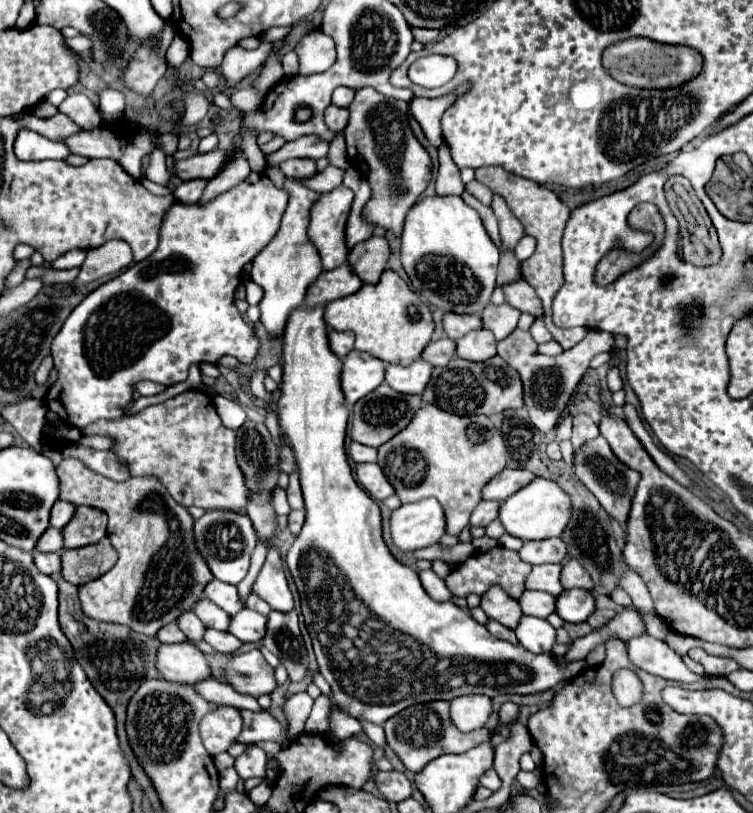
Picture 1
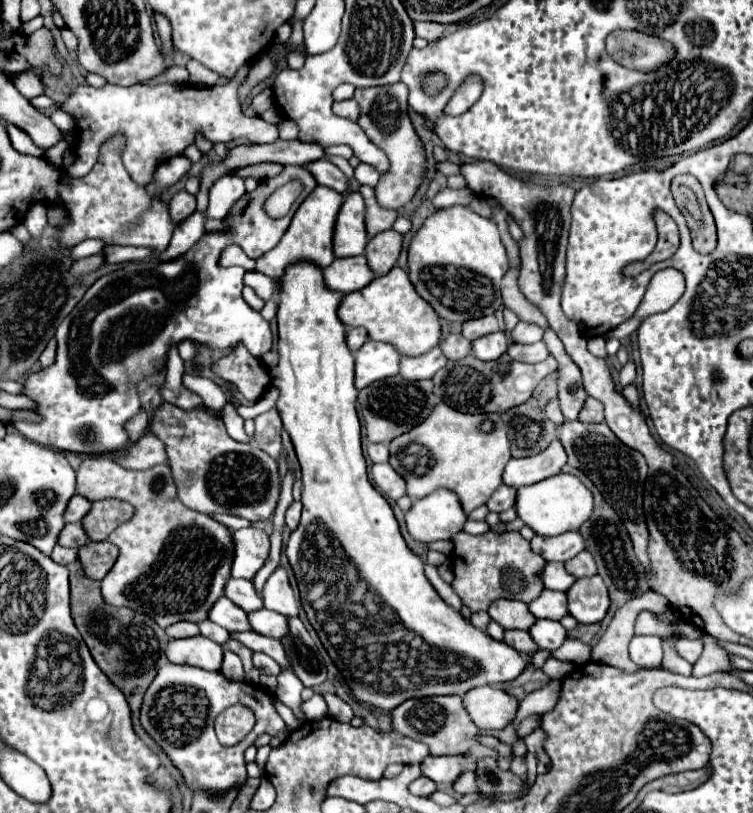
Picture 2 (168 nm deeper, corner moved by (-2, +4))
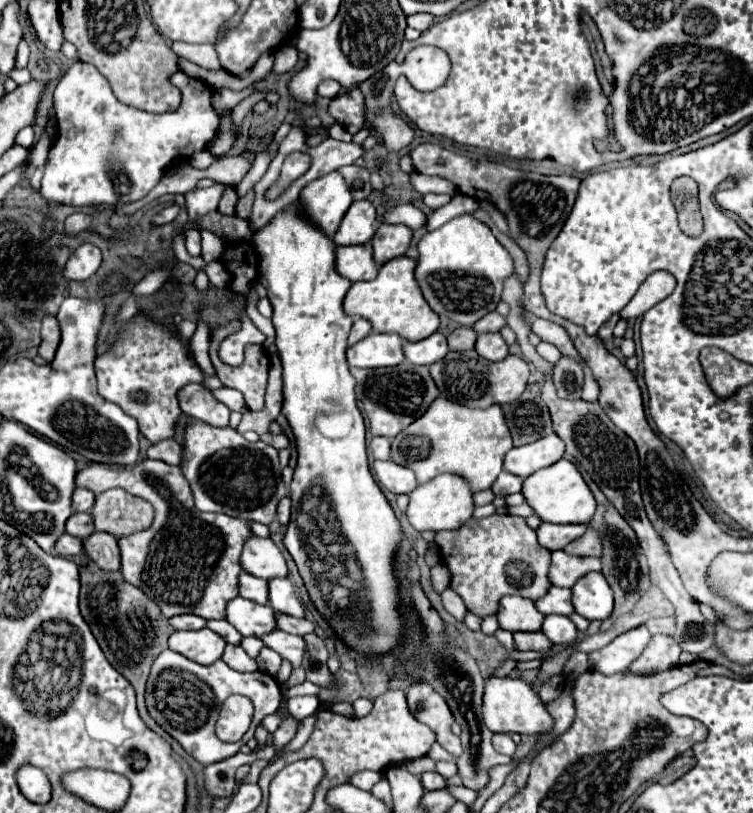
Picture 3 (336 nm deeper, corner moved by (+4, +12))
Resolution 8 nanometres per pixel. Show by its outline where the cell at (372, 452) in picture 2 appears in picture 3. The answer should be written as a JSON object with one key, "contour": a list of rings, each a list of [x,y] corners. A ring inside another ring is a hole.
{"contour":[[[374,437],[370,443],[374,459],[390,459],[390,443],[388,437]]]}

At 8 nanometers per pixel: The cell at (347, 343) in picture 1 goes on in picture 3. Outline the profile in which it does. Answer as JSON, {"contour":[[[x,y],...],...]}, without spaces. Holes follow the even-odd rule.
{"contour":[[[356,317],[356,319],[354,319],[354,325],[352,325],[352,331],[350,331],[350,337],[348,337],[348,345],[358,343],[358,341],[360,341],[360,339],[364,339],[370,331],[372,331],[370,321]]]}

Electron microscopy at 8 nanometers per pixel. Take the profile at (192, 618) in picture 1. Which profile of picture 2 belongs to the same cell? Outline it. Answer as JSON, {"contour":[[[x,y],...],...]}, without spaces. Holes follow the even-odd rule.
{"contour":[[[210,619],[200,621],[200,623],[198,623],[198,627],[200,627],[200,635],[204,635],[204,637],[208,637],[208,639],[212,639],[212,641],[220,643],[220,645],[222,645],[224,641],[228,641],[228,631],[226,631],[224,627],[220,627],[220,625],[212,623]]]}

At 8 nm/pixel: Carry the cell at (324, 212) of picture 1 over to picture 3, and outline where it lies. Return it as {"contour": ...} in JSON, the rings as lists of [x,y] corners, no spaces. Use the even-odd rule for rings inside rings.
{"contour":[[[354,201],[342,219],[334,243],[336,245],[358,245],[368,243],[378,229],[376,209],[370,201]]]}

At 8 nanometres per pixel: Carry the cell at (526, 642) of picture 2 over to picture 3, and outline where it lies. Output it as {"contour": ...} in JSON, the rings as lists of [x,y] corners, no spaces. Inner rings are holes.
{"contour":[[[542,631],[514,633],[514,641],[518,651],[540,651],[542,655],[546,655],[552,649],[552,641]]]}

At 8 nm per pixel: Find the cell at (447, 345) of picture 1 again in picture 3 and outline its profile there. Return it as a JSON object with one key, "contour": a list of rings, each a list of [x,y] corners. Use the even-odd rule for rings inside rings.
{"contour":[[[458,327],[448,335],[448,347],[450,351],[470,351],[474,349],[476,339],[478,339],[478,333],[474,333],[474,329]]]}

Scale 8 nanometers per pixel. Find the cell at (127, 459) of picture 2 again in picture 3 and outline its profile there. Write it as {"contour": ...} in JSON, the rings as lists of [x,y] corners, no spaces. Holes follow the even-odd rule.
{"contour":[[[174,439],[160,441],[156,445],[150,445],[148,457],[150,459],[160,459],[160,461],[170,463],[170,465],[180,465],[180,461],[182,461],[182,445],[176,443]]]}

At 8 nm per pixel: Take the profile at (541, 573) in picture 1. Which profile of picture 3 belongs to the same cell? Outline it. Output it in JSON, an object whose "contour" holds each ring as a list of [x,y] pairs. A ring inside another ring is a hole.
{"contour":[[[554,551],[552,553],[552,565],[550,565],[550,581],[558,587],[574,587],[580,577],[584,577],[590,571],[602,569],[600,557],[574,557],[566,551]]]}

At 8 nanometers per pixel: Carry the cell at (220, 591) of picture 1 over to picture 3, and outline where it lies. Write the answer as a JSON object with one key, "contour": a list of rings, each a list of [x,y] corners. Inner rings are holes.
{"contour":[[[242,573],[240,575],[240,595],[244,599],[266,605],[268,603],[268,581],[252,577],[250,573]]]}

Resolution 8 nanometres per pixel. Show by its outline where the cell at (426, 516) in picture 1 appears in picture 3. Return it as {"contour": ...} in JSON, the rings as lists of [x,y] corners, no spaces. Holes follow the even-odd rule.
{"contour":[[[454,473],[438,475],[432,481],[420,485],[410,493],[410,505],[408,505],[408,521],[418,531],[444,531],[444,529],[458,529],[462,527],[474,513],[474,499],[472,489],[464,477],[458,477]]]}

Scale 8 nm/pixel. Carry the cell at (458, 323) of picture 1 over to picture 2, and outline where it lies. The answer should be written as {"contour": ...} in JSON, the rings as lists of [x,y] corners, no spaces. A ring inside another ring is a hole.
{"contour":[[[488,315],[488,317],[480,317],[480,319],[472,319],[472,321],[466,321],[462,325],[462,335],[468,339],[468,341],[474,341],[482,335],[488,335],[488,333],[494,333],[500,329],[500,323],[494,315]]]}

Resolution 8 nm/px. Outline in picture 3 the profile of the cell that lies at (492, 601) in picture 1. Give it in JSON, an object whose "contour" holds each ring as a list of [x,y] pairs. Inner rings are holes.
{"contour":[[[508,595],[500,601],[500,609],[496,613],[500,627],[518,633],[518,631],[540,631],[544,615],[538,613],[536,605],[530,599]]]}

